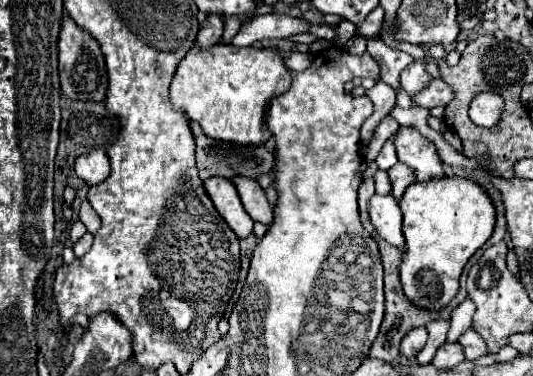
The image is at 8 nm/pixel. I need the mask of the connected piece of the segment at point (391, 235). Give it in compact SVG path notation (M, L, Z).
M373 195L369 201L369 215L381 239L385 239L393 247L399 247L399 249L405 247L405 239L401 231L401 209L395 197Z

